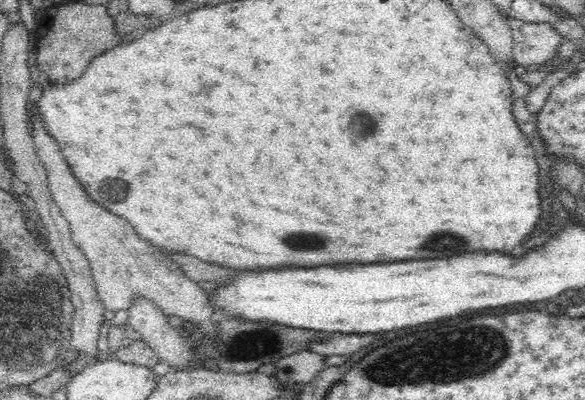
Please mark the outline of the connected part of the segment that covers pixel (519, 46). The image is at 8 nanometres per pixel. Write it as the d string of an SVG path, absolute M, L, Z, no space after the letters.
M507 17L507 23L511 27L514 42L512 55L517 65L527 67L531 64L539 64L544 67L547 60L557 57L557 48L561 46L564 38L550 24L544 22L529 23L512 17Z

